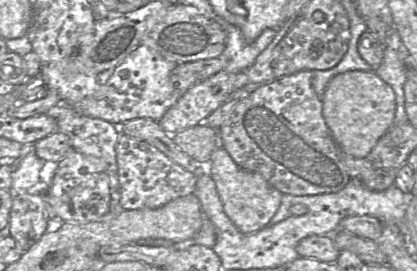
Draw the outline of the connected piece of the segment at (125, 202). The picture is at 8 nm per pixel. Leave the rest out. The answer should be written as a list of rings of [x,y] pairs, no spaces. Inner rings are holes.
[[[121,134],[116,146],[120,199],[124,211],[156,209],[177,198],[194,194],[196,176],[170,160],[146,141]]]

